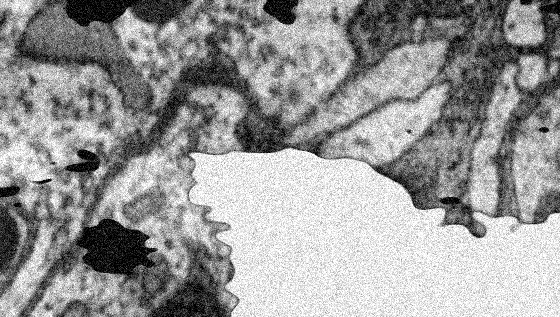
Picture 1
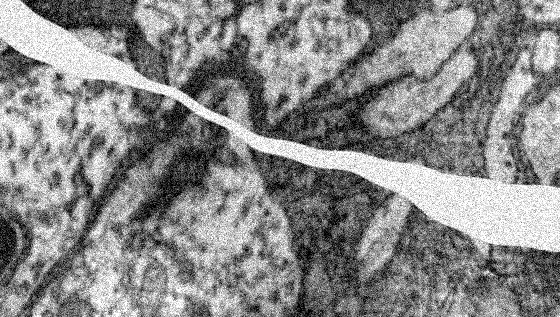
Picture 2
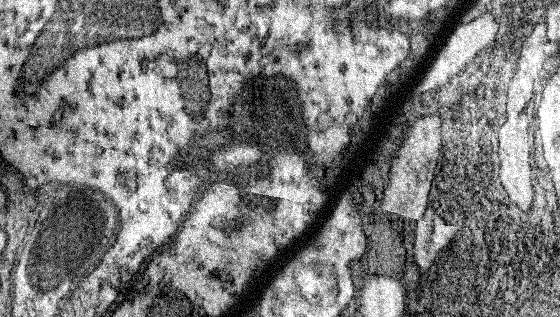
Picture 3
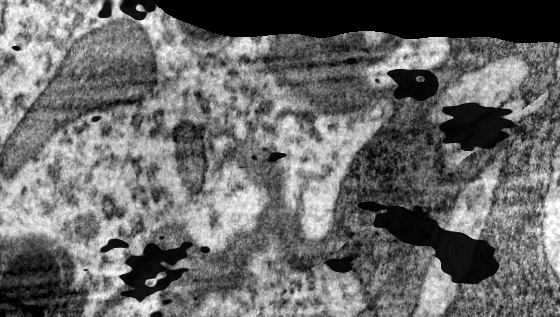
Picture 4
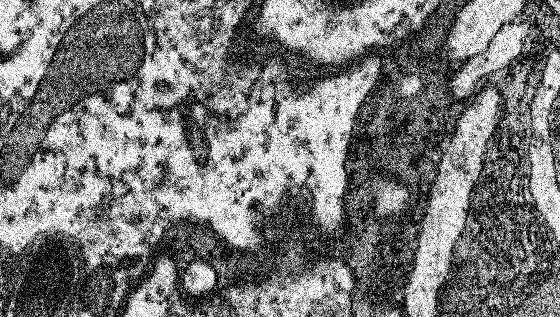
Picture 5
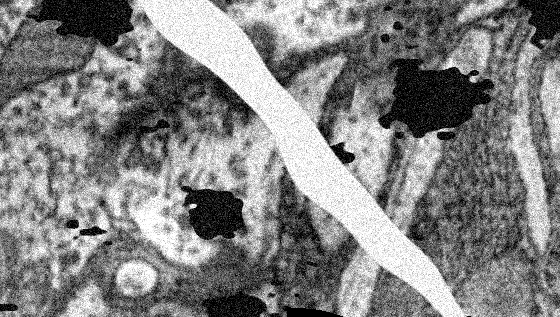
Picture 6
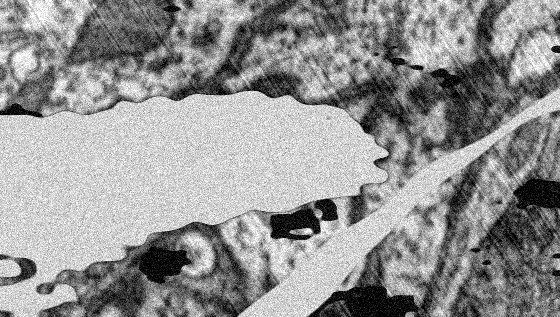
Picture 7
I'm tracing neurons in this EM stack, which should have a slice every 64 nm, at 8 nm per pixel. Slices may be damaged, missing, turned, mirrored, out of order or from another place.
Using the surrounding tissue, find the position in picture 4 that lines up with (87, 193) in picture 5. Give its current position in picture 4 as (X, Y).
(77, 207)

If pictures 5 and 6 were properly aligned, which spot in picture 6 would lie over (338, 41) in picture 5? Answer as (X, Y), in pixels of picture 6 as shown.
(321, 18)

